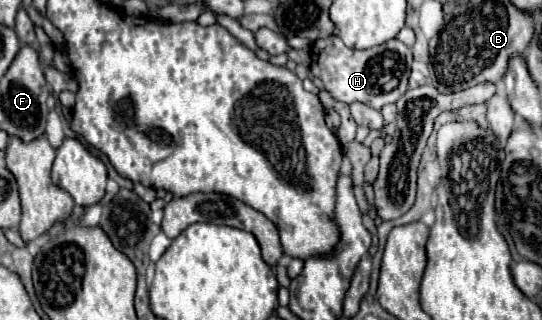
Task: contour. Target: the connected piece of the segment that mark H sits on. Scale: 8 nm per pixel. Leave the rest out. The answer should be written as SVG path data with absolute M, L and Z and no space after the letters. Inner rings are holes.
M328 36L324 40L314 42L310 70L314 76L322 80L324 88L336 100L344 104L362 102L366 106L382 110L382 106L398 102L408 90L410 64L412 64L410 48L396 38L368 50L354 50L354 48L346 48L338 36ZM386 52L388 52L388 58L386 58Z

